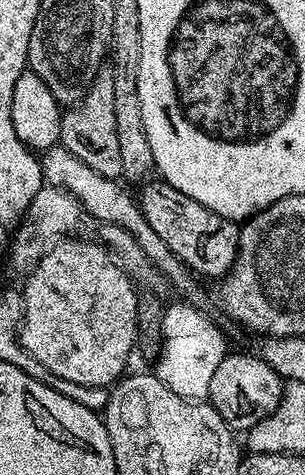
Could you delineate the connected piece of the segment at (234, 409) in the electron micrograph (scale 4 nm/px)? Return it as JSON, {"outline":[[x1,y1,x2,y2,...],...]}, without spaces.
{"outline":[[229,353,214,371,207,401,233,431,247,432,279,409,285,387,280,373,263,356]]}

